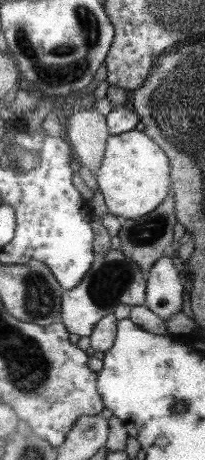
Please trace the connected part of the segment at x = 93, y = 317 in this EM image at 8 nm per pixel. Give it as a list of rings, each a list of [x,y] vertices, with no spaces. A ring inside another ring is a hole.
[[[118,244],[108,254],[96,254],[94,267],[83,279],[83,283],[73,290],[66,290],[64,294],[63,320],[71,333],[82,336],[93,336],[98,324],[111,314],[116,314],[121,304],[129,306],[146,304],[146,276],[141,267],[133,260],[126,258],[126,254]]]

